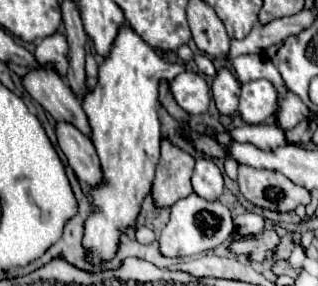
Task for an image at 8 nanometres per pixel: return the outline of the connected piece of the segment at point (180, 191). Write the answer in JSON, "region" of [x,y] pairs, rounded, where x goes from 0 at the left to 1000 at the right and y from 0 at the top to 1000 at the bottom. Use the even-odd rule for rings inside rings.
{"region":[[[506,493],[506,556],[494,577],[487,633],[481,633],[481,717],[494,731],[538,724],[563,696],[582,696],[607,675],[601,661],[601,605],[607,605],[607,549],[531,493]]]}

